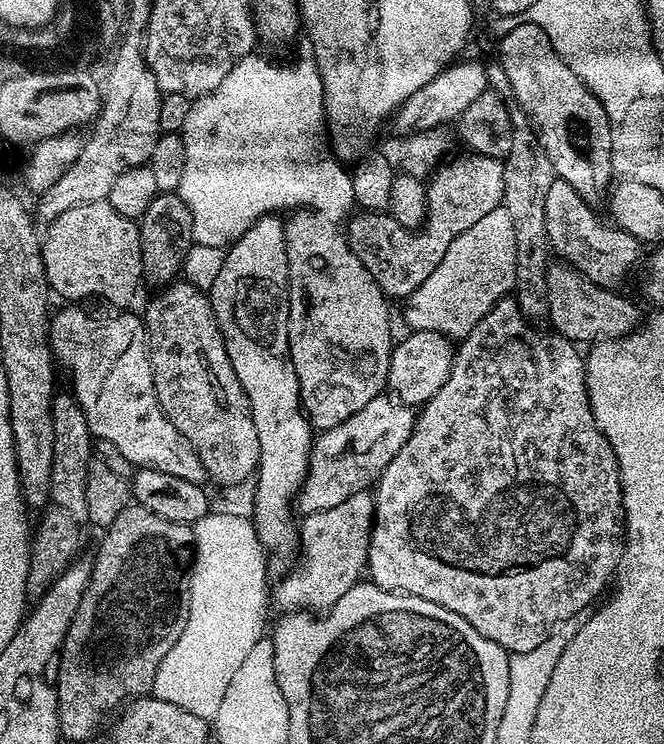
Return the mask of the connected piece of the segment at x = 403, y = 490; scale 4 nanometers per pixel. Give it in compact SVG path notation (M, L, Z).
M501 298L492 309L476 323L474 330L463 337L464 344L455 349L452 369L444 385L419 409L409 440L393 461L386 466L374 485L375 523L369 538L366 572L371 583L390 592L402 592L406 596L426 598L438 606L446 606L454 614L466 618L480 636L494 642L511 654L534 650L562 622L585 611L588 603L609 587L620 567L620 555L624 553L626 525L624 523L624 487L620 481L618 458L610 454L578 454L578 436L566 436L566 428L574 428L578 422L578 408L582 400L588 400L588 387L584 385L582 352L577 345L559 334L553 335L552 348L548 340L533 326L522 309L512 298Z

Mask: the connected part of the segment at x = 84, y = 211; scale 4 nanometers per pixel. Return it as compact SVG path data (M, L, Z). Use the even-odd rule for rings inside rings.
M99 200L98 202L90 202L89 204L79 204L58 214L56 220L51 221L47 225L48 233L45 231L42 236L42 253L44 256L44 269L46 270L46 278L48 279L49 289L53 293L56 292L60 296L65 296L68 302L84 302L87 296L97 296L100 300L109 300L112 304L128 304L136 296L136 287L142 284L144 275L144 267L142 266L142 254L140 253L140 230L137 221L128 220L122 214L118 214L114 210L114 206L110 206L107 200Z

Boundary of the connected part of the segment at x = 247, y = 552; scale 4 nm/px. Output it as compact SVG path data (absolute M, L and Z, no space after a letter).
M212 510L209 511L207 516L196 521L194 525L194 559L190 565L190 579L188 582L190 602L188 603L186 626L178 638L178 642L174 642L174 646L170 646L170 652L166 654L166 658L162 658L152 679L150 689L152 696L173 703L181 707L182 710L188 710L209 722L215 721L218 706L222 706L222 698L226 698L226 686L230 686L230 681L234 679L234 673L242 667L242 661L246 658L246 654L250 654L250 650L254 650L257 640L261 639L262 636L260 623L264 620L264 586L268 582L268 564L264 561L266 559L264 547L261 546L259 538L256 537L256 525L247 515L244 516L239 516L236 512L216 512L216 510Z

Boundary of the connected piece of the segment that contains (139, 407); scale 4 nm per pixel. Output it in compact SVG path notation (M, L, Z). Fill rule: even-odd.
M132 332L132 338L124 346L122 368L114 372L104 372L100 376L98 394L94 394L96 400L90 406L82 406L82 400L76 401L82 414L86 414L86 422L93 437L97 441L105 440L110 447L117 448L130 463L145 468L157 468L166 474L174 474L174 478L186 478L186 482L203 485L206 473L196 451L160 408L148 361L148 342L142 342L145 335L146 332ZM116 384L118 390L114 390Z

